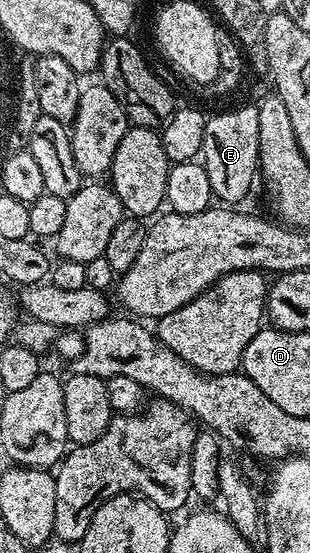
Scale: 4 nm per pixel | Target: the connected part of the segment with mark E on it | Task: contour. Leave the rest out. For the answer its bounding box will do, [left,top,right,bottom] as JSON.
[201,107,259,206]

